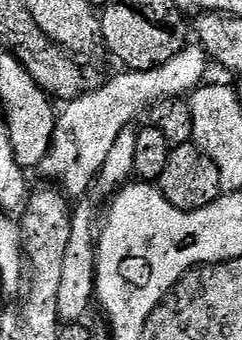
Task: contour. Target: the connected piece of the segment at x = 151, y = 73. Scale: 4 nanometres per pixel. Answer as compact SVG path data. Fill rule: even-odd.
M184 45L183 50L163 66L122 72L112 82L104 81L88 94L66 103L56 117L51 149L41 165L41 172L51 181L48 183L58 183L68 197L84 197L92 189L118 134L130 127L146 106L151 108L164 100L182 99L179 98L182 94L190 95L204 85L209 55L202 45L194 45Z

